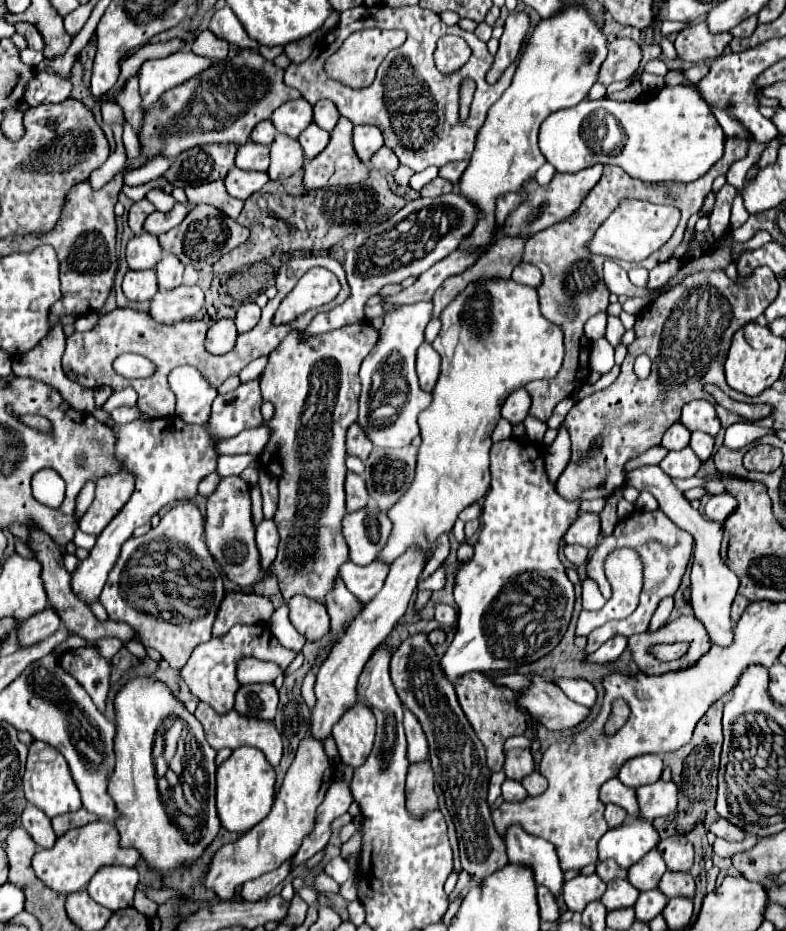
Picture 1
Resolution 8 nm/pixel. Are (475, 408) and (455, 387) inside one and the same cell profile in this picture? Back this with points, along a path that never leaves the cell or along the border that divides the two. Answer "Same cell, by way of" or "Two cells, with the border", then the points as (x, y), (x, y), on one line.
Same cell, by way of (461, 402)

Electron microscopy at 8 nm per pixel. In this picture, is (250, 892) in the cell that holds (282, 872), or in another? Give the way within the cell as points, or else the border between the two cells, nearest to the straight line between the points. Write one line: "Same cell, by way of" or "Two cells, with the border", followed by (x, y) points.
Same cell, by way of (265, 881)

